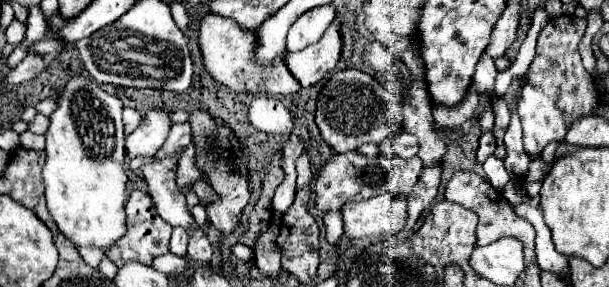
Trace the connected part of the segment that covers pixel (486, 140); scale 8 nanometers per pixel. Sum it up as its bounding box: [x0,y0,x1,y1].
[477,132,495,164]

